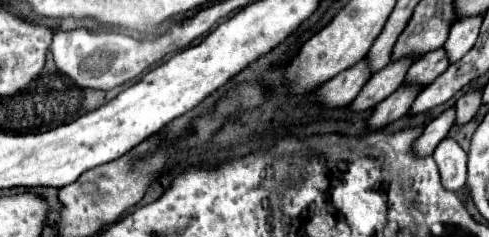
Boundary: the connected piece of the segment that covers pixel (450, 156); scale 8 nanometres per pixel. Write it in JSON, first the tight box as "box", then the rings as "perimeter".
{"box":[433,138,467,192],"perimeter":[[[445,138],[433,152],[435,164],[439,168],[441,174],[441,184],[445,190],[457,192],[459,188],[465,186],[465,178],[467,178],[467,154],[463,152],[463,148],[451,140]]]}

